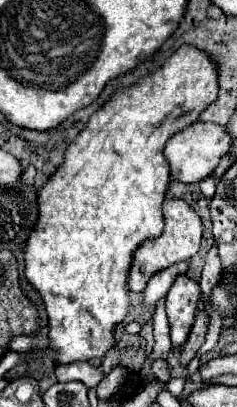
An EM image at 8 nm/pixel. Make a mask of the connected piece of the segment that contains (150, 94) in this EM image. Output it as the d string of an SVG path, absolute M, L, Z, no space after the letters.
M181 46L159 70L151 72L147 78L141 78L135 86L117 92L99 112L95 112L87 126L83 128L83 132L67 146L65 150L65 162L59 166L59 170L49 178L49 182L41 188L39 192L39 220L37 226L33 230L33 234L29 236L27 242L27 250L25 250L25 276L27 280L33 284L33 288L41 294L45 308L47 308L47 316L49 316L49 338L51 338L51 348L57 350L57 364L67 364L67 362L77 362L77 360L91 360L91 358L101 358L111 342L115 340L113 330L115 326L127 316L129 310L129 290L127 290L127 272L131 266L131 254L133 250L145 240L145 238L155 238L163 232L163 200L165 200L165 190L169 184L169 164L163 156L163 148L165 142L181 132L183 128L191 126L193 122L197 122L199 114L217 98L217 68L215 64L205 56L205 52L197 50L197 48L189 48L189 46Z

